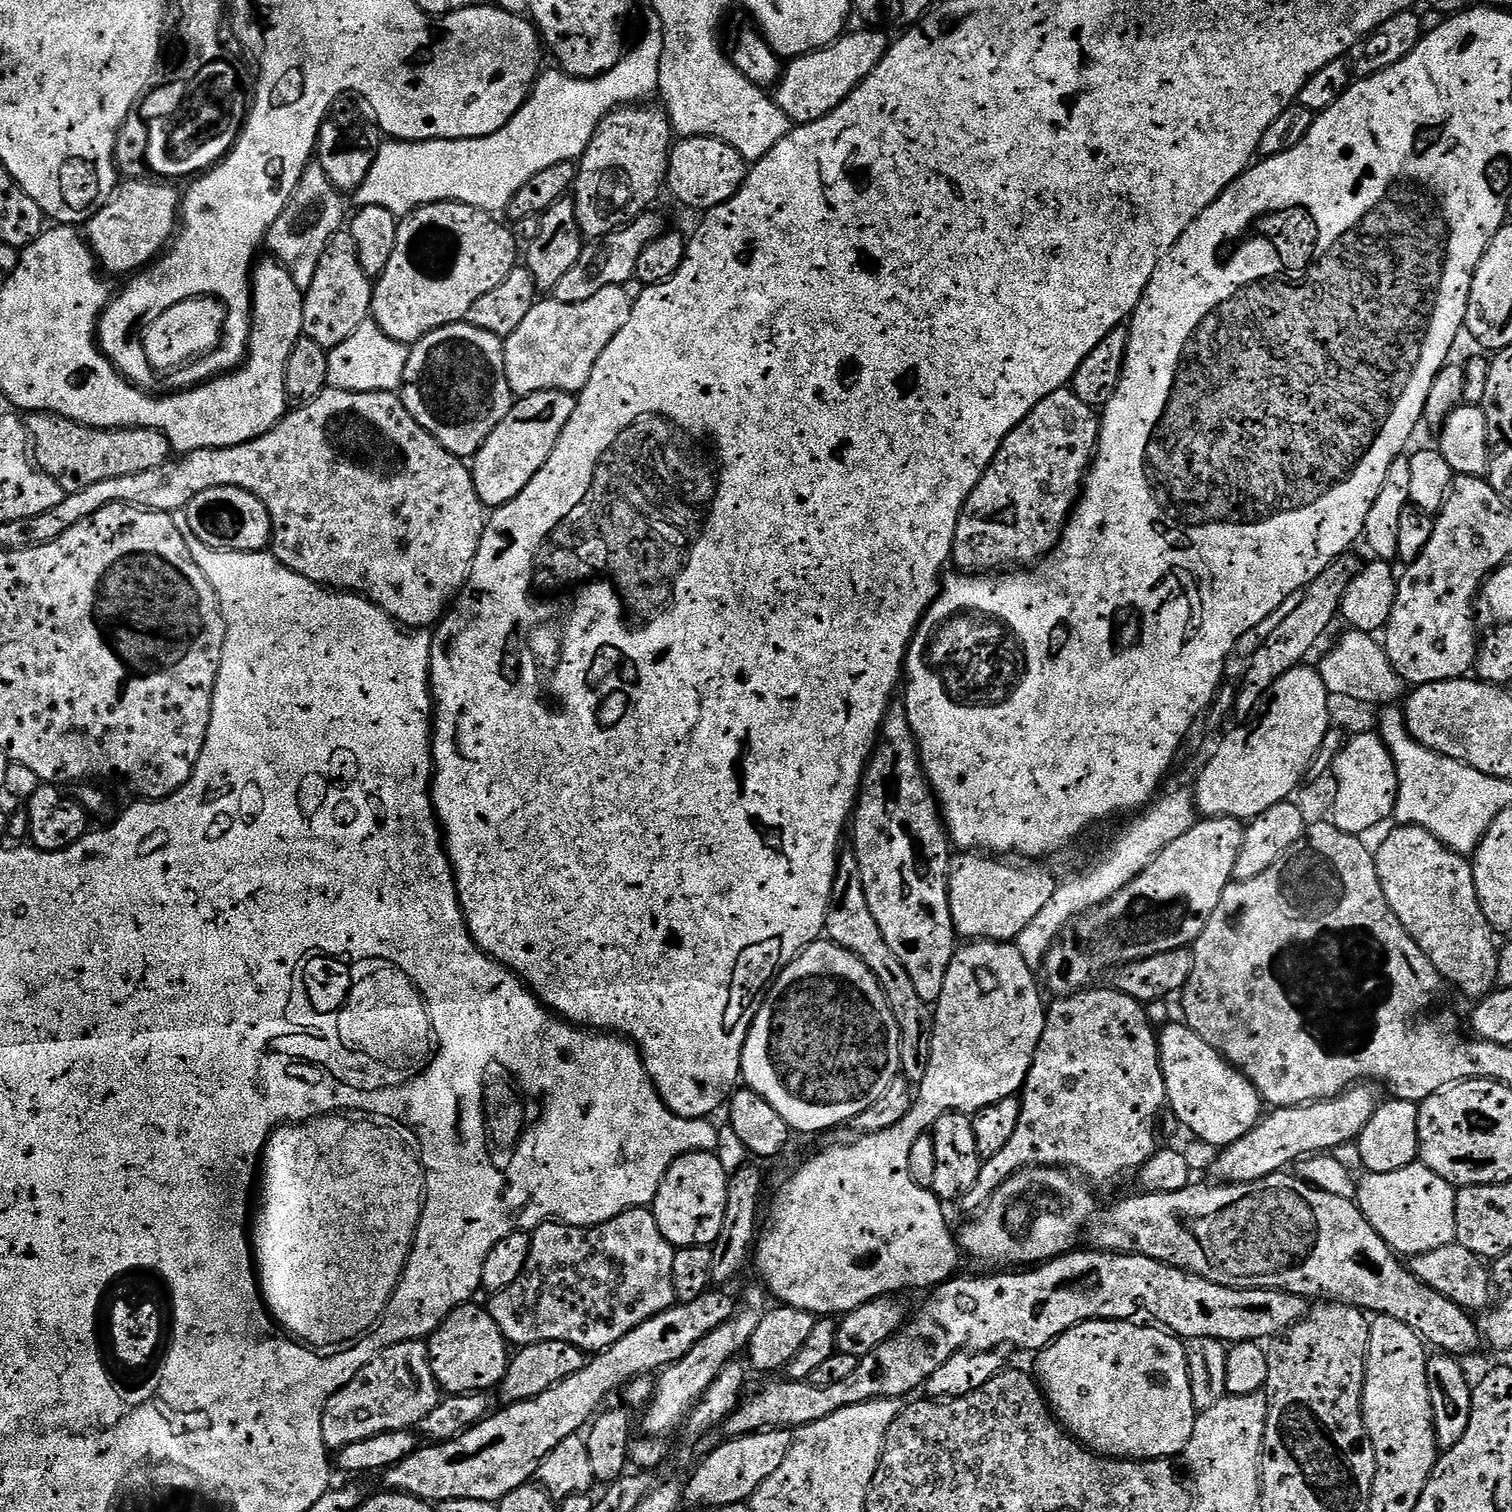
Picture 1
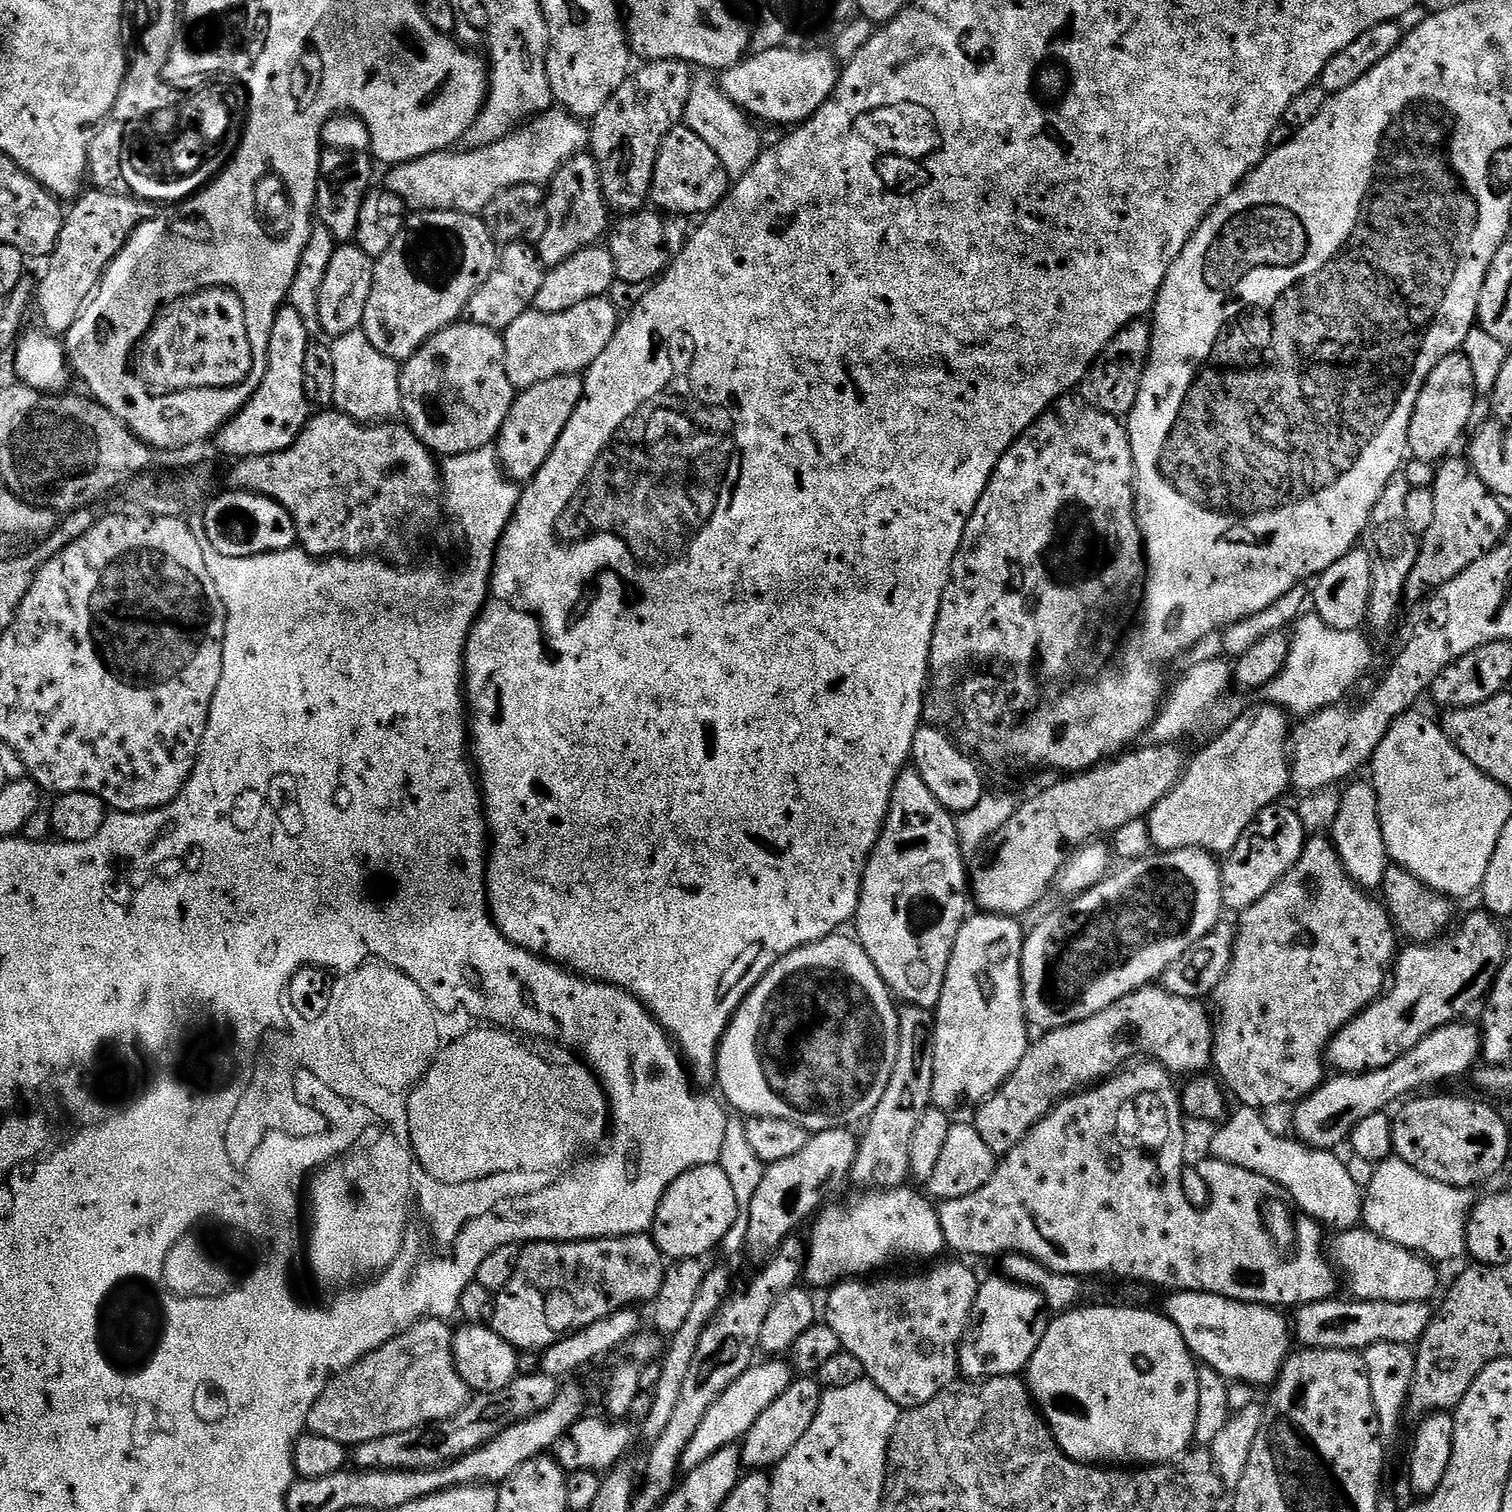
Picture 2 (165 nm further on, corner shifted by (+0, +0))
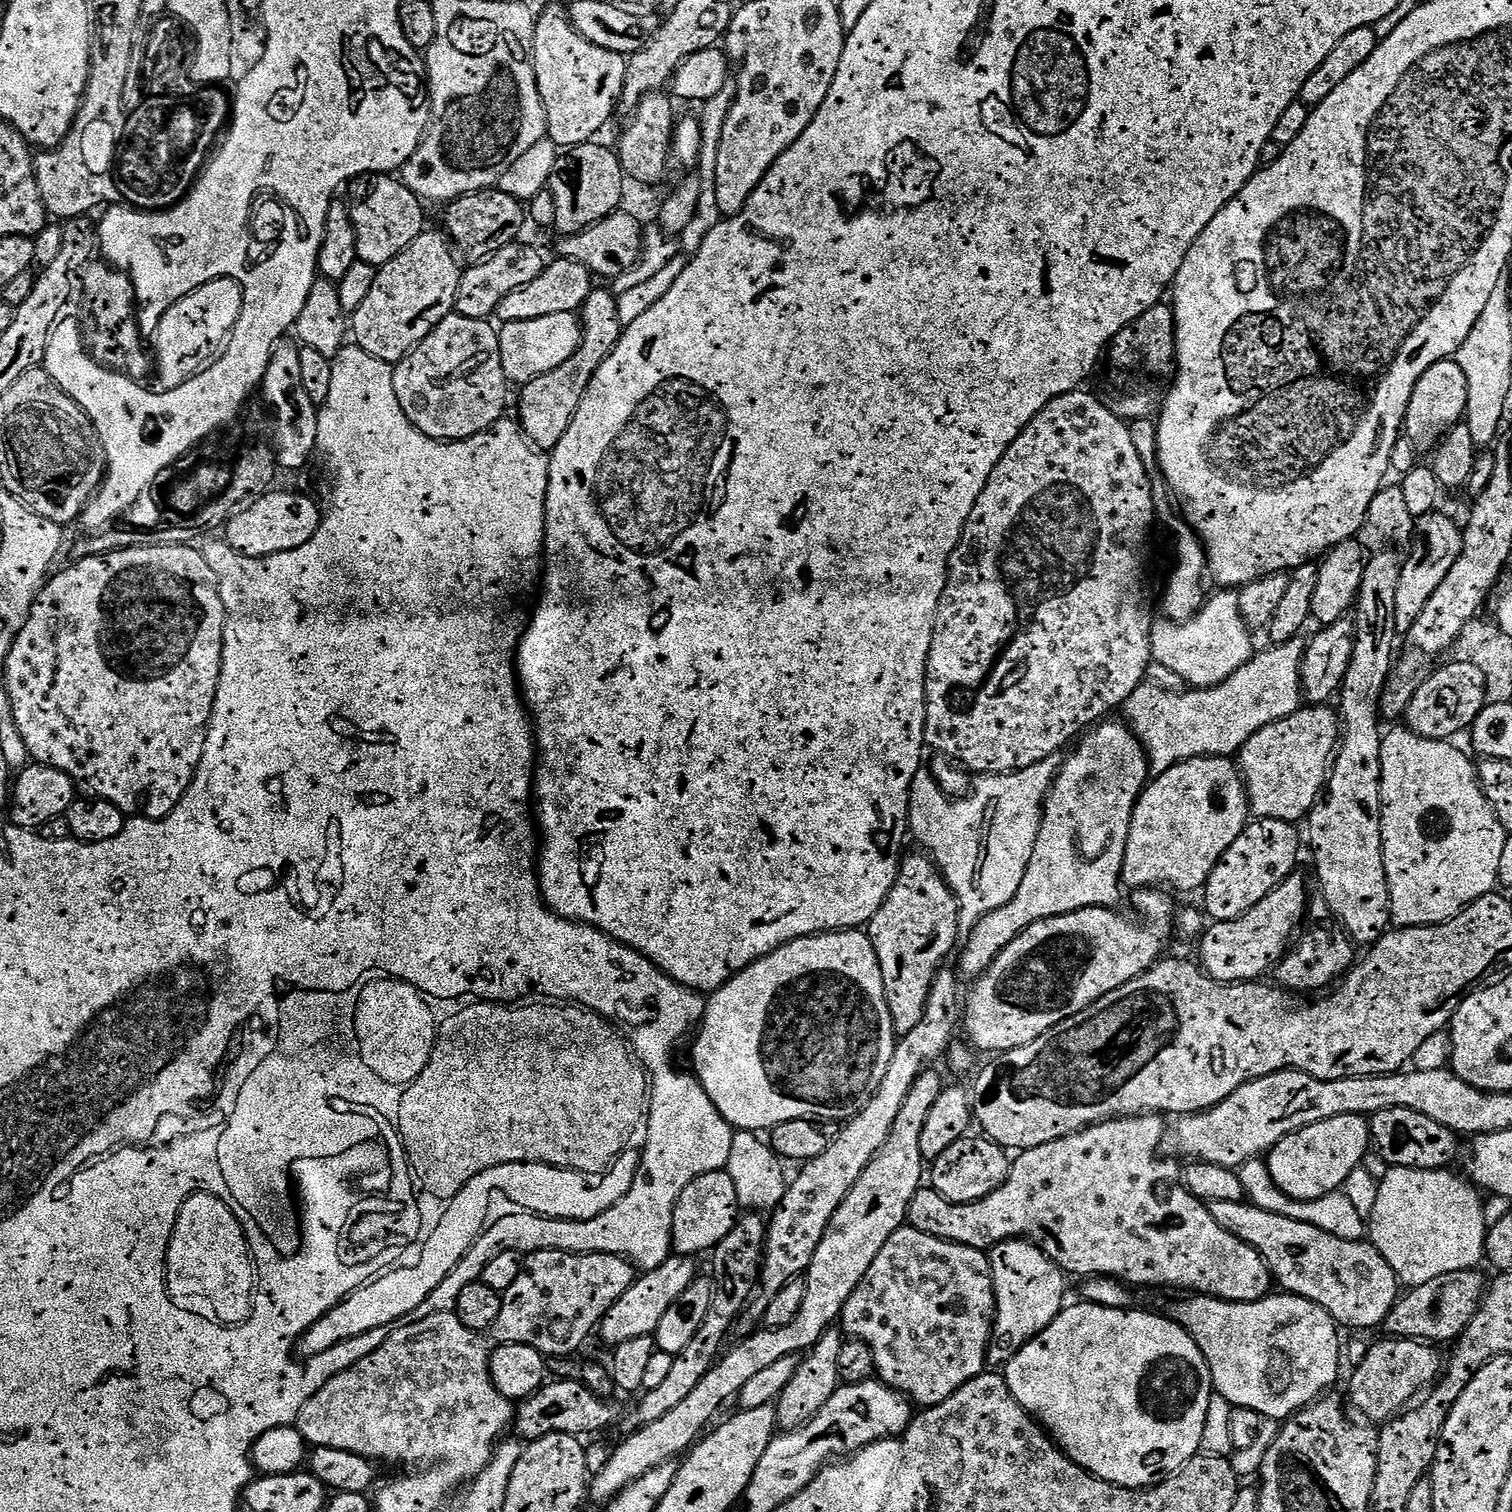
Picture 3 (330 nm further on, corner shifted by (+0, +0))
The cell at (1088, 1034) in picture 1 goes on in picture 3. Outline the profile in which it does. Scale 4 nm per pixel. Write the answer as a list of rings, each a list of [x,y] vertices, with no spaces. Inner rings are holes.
[[[1160,1114],[1117,1116],[1115,1120],[1103,1120],[1100,1124],[1092,1124],[1089,1128],[1083,1128],[1080,1132],[1063,1136],[1054,1142],[1046,1142],[1046,1146],[1038,1146],[1021,1152],[1011,1161],[1006,1182],[1002,1182],[1002,1186],[998,1186],[998,1190],[994,1190],[994,1194],[986,1194],[986,1198],[982,1198],[978,1202],[955,1204],[946,1198],[942,1198],[942,1194],[938,1194],[938,1190],[934,1190],[930,1186],[922,1186],[918,1190],[918,1194],[914,1194],[914,1202],[910,1202],[907,1223],[913,1228],[922,1230],[922,1234],[930,1234],[950,1242],[958,1242],[962,1246],[970,1246],[981,1250],[991,1250],[994,1245],[1001,1244],[1004,1240],[1023,1238],[1029,1240],[1031,1244],[1037,1244],[1063,1272],[1071,1275],[1073,1272],[1074,1275],[1080,1276],[1079,1278],[1106,1276],[1121,1282],[1127,1282],[1132,1286],[1137,1286],[1136,1284],[1161,1284],[1164,1288],[1192,1288],[1188,1290],[1196,1294],[1215,1296],[1217,1300],[1234,1300],[1237,1302],[1263,1300],[1265,1296],[1269,1295],[1271,1288],[1268,1287],[1273,1287],[1274,1284],[1268,1264],[1260,1257],[1258,1250],[1254,1250],[1254,1246],[1250,1246],[1246,1242],[1242,1242],[1242,1238],[1222,1230],[1222,1226],[1218,1226],[1218,1222],[1214,1222],[1214,1218],[1208,1212],[1208,1205],[1205,1203],[1209,1200],[1244,1200],[1244,1187],[1240,1181],[1239,1171],[1226,1166],[1211,1164],[1205,1160],[1192,1160],[1185,1163],[1188,1165],[1184,1168],[1183,1180],[1180,1177],[1180,1168],[1175,1164],[1177,1161],[1172,1158],[1165,1158],[1160,1153],[1166,1135],[1164,1120],[1165,1117]]]

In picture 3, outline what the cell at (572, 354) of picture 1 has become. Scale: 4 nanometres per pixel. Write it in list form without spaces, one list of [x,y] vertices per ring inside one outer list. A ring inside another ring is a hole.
[[[575,312],[546,314],[546,318],[530,318],[530,322],[510,322],[499,329],[502,370],[513,385],[523,386],[550,370],[558,370],[584,337],[584,326]]]

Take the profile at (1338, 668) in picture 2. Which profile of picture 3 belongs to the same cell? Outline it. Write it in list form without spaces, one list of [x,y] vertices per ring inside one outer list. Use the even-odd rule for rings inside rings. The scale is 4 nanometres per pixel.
[[[1299,636],[1291,639],[1290,642],[1273,645],[1269,647],[1270,650],[1262,653],[1259,651],[1227,680],[1210,688],[1173,691],[1149,680],[1140,684],[1122,705],[1122,710],[1126,712],[1127,723],[1148,755],[1149,771],[1157,776],[1190,758],[1237,755],[1241,746],[1258,730],[1264,729],[1267,725],[1276,724],[1282,718],[1296,712],[1303,701],[1300,670],[1305,647],[1305,639]]]

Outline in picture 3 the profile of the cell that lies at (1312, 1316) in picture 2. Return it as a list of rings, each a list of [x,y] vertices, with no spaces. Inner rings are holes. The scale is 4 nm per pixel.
[[[1473,1270],[1442,1274],[1442,1278],[1434,1278],[1431,1282],[1422,1282],[1422,1286],[1417,1288],[1408,1288],[1397,1299],[1390,1314],[1384,1319],[1383,1331],[1388,1331],[1385,1333],[1389,1337],[1401,1340],[1456,1341],[1464,1333],[1466,1326],[1470,1326],[1474,1314],[1484,1300],[1486,1279],[1484,1280],[1482,1273],[1483,1271]]]

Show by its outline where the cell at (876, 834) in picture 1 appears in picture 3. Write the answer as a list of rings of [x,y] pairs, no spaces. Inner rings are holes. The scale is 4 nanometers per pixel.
[[[927,854],[919,855],[905,855],[901,859],[900,869],[890,894],[886,894],[886,900],[882,902],[878,914],[874,914],[874,918],[866,926],[868,937],[874,946],[874,954],[878,954],[878,966],[882,970],[882,986],[886,990],[886,1006],[890,1010],[890,1018],[897,1037],[910,1034],[910,1030],[918,1026],[922,1010],[926,1010],[926,998],[930,998],[930,986],[945,967],[944,959],[952,951],[952,955],[957,951],[958,941],[962,936],[960,907],[950,886],[944,881],[944,875],[936,867],[932,857]]]

